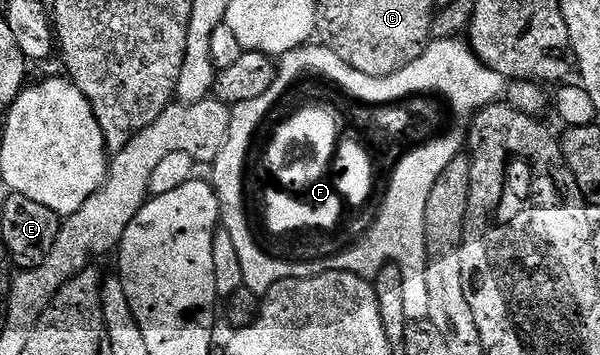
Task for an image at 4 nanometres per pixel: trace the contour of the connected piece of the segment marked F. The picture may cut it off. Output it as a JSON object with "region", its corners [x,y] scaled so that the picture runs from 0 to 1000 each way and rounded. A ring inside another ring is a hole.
{"region":[[[763,107],[723,113],[710,132],[707,152],[700,152],[700,163],[693,163],[693,175],[673,186],[673,197],[660,197],[660,208],[647,208],[645,214],[615,214],[613,208],[600,208],[600,197],[587,197],[587,186],[580,186],[580,175],[573,175],[567,163],[567,152],[560,152],[535,118],[517,118],[505,132],[487,141],[478,158],[468,161],[462,172],[462,183],[460,220],[453,231],[453,242],[447,242],[447,256],[442,265],[433,265],[433,276],[427,276],[420,287],[388,296],[380,389],[353,465],[353,482],[357,482],[353,515],[363,549],[363,563],[370,575],[367,631],[375,651],[387,659],[387,685],[393,693],[393,718],[400,724],[400,761],[407,761],[407,806],[437,839],[448,823],[453,803],[463,800],[470,789],[512,789],[542,766],[585,766],[605,783],[622,783],[633,772],[640,746],[647,741],[663,744],[673,772],[673,885],[678,904],[713,901],[717,896],[713,885],[713,794],[710,792],[710,583],[713,580],[713,546],[720,546],[720,524],[727,524],[727,501],[733,501],[733,490],[740,490],[740,468],[747,468],[747,456],[753,456],[772,425],[772,386],[760,380],[745,392],[733,389],[717,403],[705,403],[688,420],[683,448],[677,451],[668,476],[647,473],[647,468],[640,468],[640,451],[637,451],[633,400],[627,400],[620,389],[613,355],[607,355],[597,338],[597,315],[610,315],[610,287],[613,282],[630,287],[630,315],[633,315],[633,310],[643,304],[643,287],[650,282],[650,270],[670,270],[670,259],[690,259],[690,248],[730,248],[730,259],[743,259],[743,270],[750,270],[750,282],[757,282],[757,304],[763,304],[763,315],[792,315],[795,321],[803,307],[813,304],[818,293],[838,279],[847,248],[845,217],[827,208],[827,197],[815,192],[783,138],[782,121]],[[473,361],[553,361],[550,411],[547,411],[547,423],[537,428],[537,439],[530,439],[530,445],[540,445],[540,462],[547,462],[547,485],[523,485],[523,468],[517,462],[513,428],[507,428],[507,439],[500,439],[500,445],[507,445],[507,451],[500,451],[500,462],[507,462],[507,468],[490,468],[490,473],[483,468],[480,473],[480,406],[487,406],[490,394],[507,400],[513,389],[490,389],[490,383],[483,389],[480,366],[473,372]],[[653,479],[662,482],[658,504],[647,496]]]}

